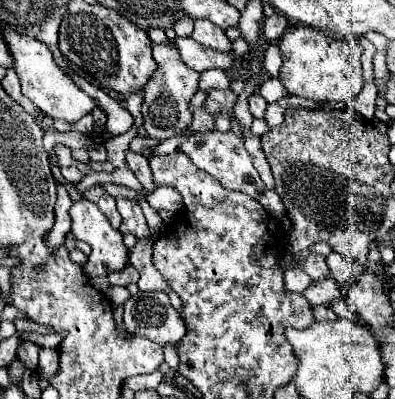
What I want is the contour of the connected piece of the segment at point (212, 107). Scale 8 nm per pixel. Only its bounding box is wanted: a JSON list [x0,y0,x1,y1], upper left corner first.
[204,88,238,122]

